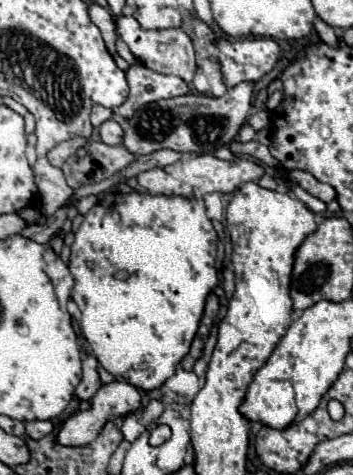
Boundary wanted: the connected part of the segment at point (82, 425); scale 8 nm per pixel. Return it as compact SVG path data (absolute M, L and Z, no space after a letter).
M112 381L96 391L88 411L78 411L64 421L58 441L62 445L88 445L106 421L138 409L140 391L126 381Z

